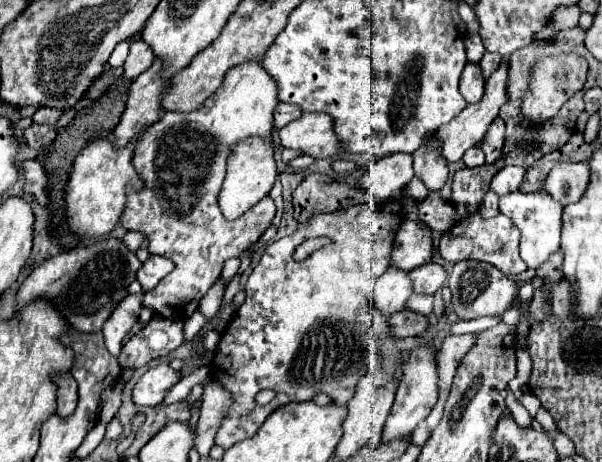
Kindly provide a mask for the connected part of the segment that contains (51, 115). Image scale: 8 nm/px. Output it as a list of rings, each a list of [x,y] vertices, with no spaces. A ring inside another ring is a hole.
[[[39,107],[35,113],[33,113],[33,123],[47,123],[47,125],[57,125],[59,117],[63,115],[63,111],[59,109],[49,109],[49,107]]]

